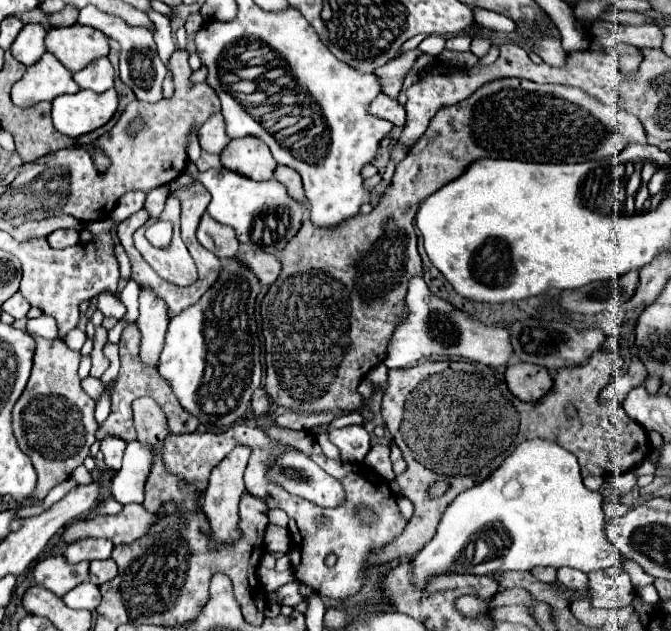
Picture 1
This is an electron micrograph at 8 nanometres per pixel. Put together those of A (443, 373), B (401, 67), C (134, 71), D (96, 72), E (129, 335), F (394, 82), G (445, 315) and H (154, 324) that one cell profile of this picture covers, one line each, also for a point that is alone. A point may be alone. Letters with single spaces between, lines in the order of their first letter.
A
B F
C
D
E
G
H

